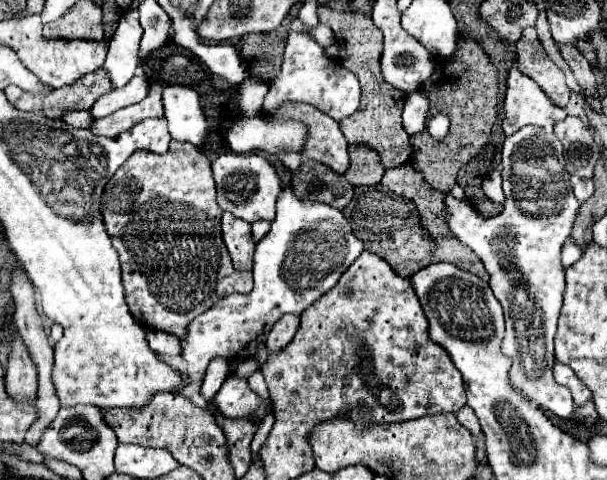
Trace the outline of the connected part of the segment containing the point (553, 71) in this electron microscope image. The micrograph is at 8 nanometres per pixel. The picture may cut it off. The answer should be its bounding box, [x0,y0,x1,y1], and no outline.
[517,27,569,107]

